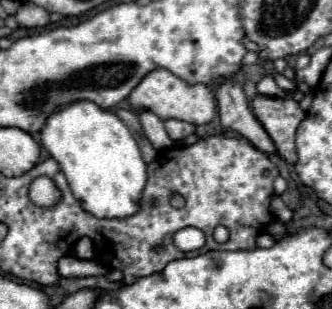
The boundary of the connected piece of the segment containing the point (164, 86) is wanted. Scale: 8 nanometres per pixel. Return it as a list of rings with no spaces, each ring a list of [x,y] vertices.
[[[167,69],[149,71],[141,79],[141,83],[131,91],[129,103],[137,111],[141,111],[141,109],[153,111],[159,119],[179,119],[179,121],[187,121],[191,125],[205,125],[215,117],[215,97],[213,97],[209,85],[201,85],[201,83],[191,85]]]

